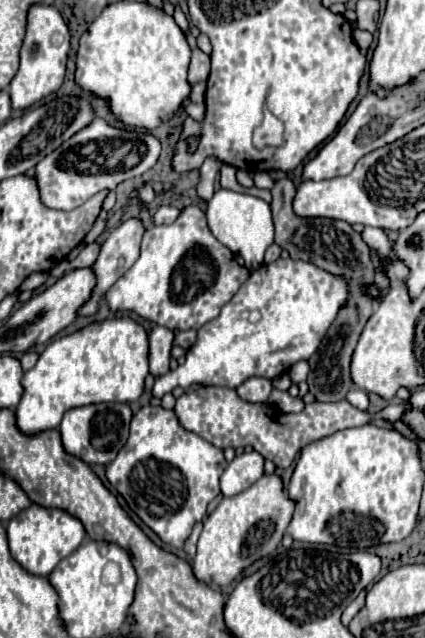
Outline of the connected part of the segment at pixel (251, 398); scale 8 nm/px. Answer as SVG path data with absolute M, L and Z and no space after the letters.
M248 378L236 390L242 400L252 404L264 404L272 392L272 382L268 378Z

